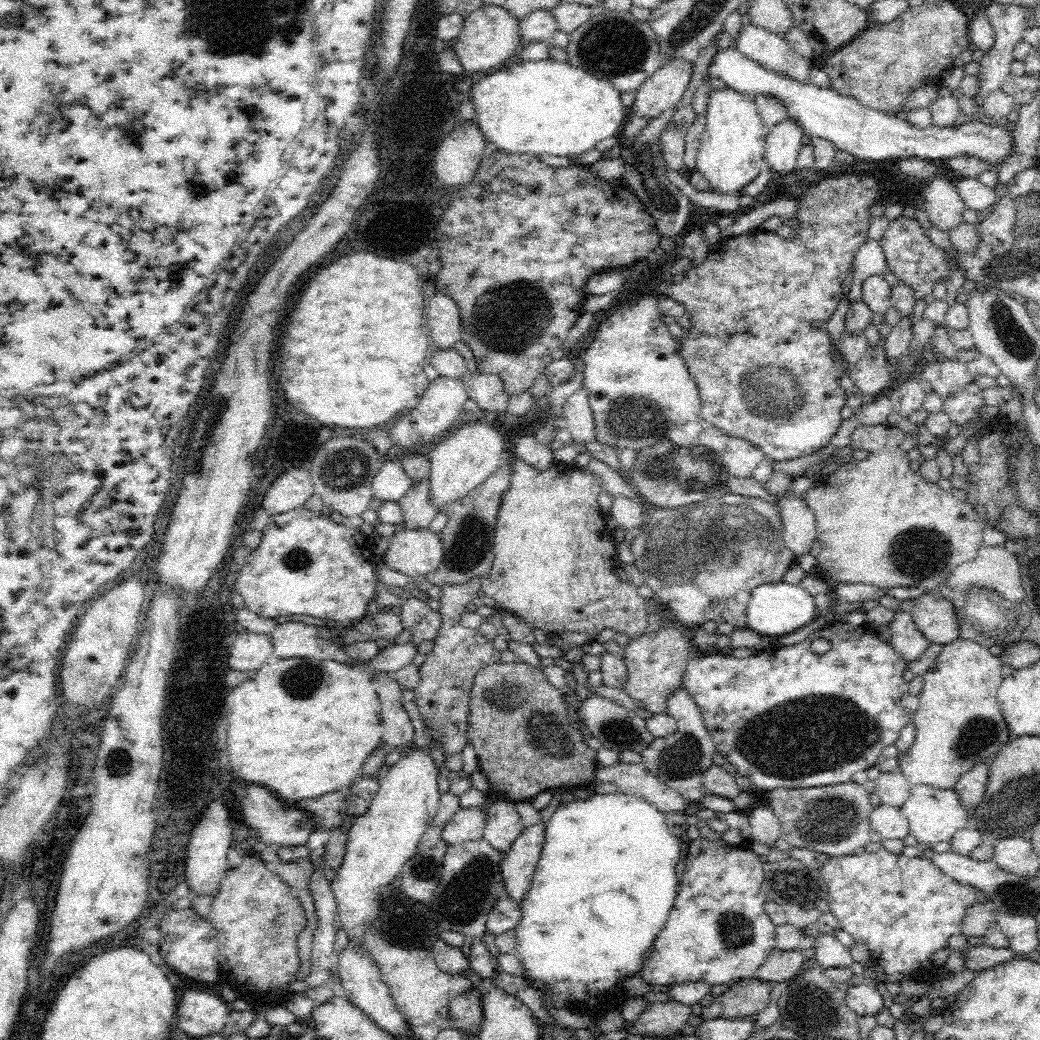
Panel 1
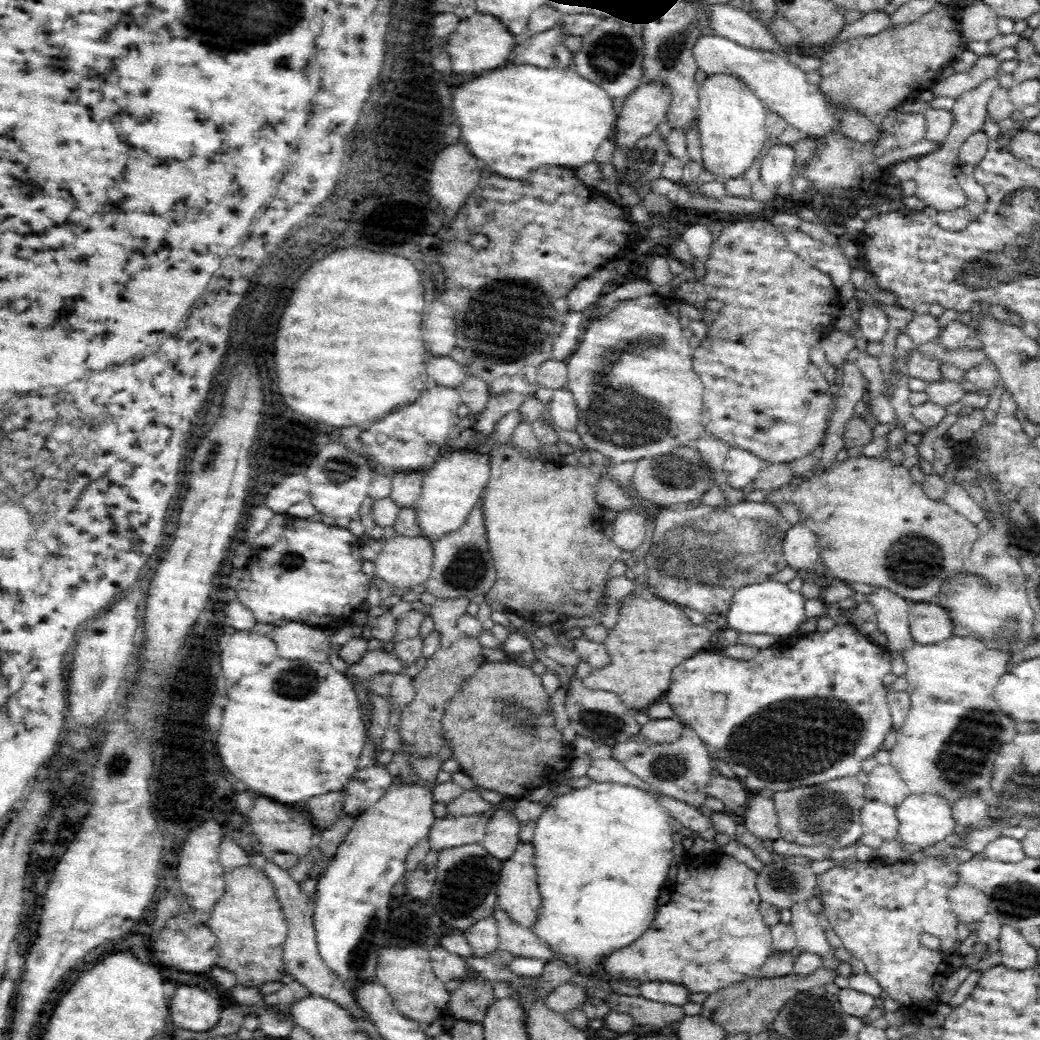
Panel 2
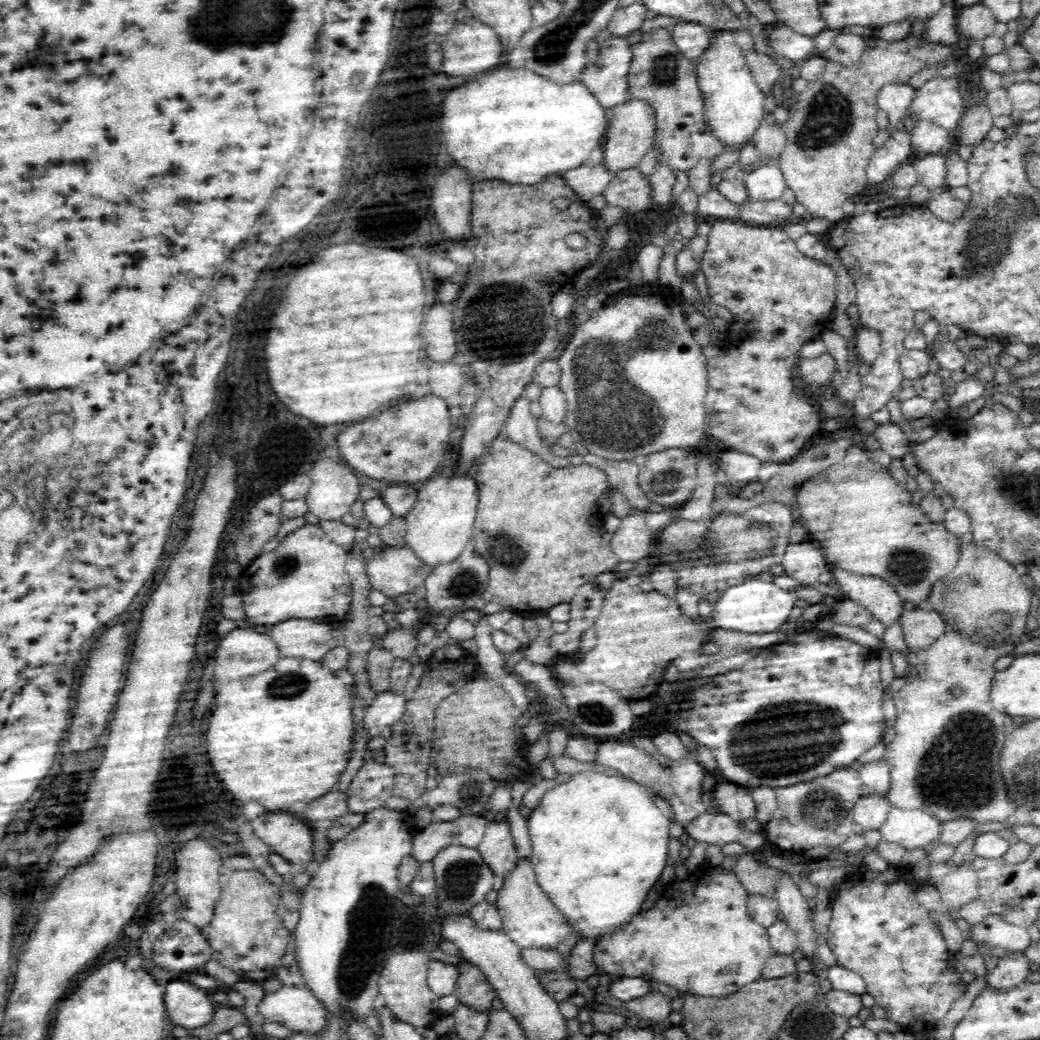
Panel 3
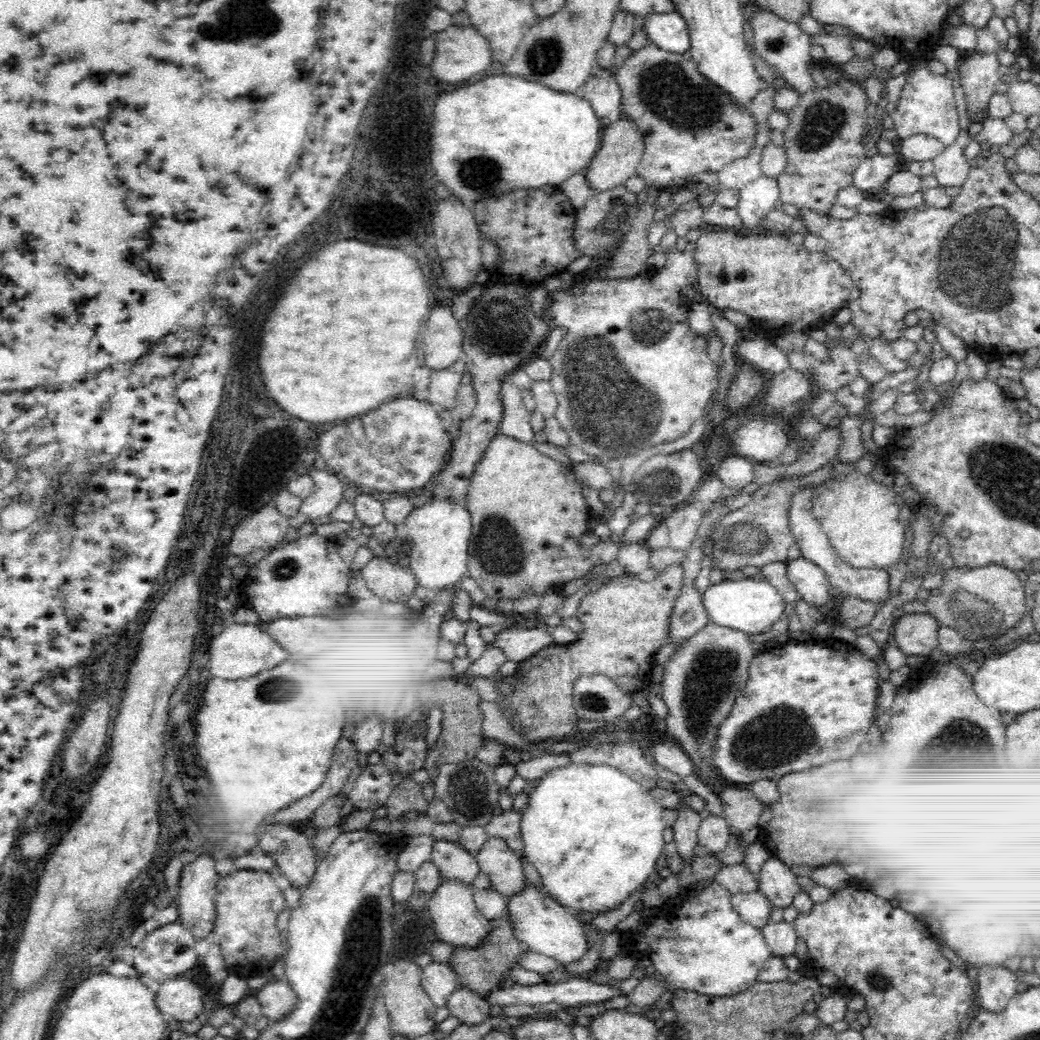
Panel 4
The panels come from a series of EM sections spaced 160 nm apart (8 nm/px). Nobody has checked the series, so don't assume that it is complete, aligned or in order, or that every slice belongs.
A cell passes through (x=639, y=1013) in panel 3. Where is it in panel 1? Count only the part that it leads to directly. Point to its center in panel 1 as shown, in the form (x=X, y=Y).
(x=661, y=1019)

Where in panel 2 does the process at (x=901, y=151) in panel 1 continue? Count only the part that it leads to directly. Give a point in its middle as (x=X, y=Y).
(x=783, y=86)

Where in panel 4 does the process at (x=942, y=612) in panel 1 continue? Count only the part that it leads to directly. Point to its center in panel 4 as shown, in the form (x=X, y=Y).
(x=916, y=635)

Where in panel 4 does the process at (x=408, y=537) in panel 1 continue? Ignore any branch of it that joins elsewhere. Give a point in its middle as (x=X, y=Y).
(x=390, y=583)

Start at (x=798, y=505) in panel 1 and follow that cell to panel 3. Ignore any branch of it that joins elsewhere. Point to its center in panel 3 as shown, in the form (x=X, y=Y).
(x=804, y=562)

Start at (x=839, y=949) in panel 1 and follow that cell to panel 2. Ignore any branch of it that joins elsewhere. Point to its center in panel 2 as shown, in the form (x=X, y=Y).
(x=811, y=937)

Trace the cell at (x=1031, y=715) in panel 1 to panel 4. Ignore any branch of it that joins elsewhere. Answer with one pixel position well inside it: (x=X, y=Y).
(x=1029, y=676)

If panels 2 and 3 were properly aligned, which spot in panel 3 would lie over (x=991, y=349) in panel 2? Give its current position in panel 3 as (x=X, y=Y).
(x=991, y=349)

